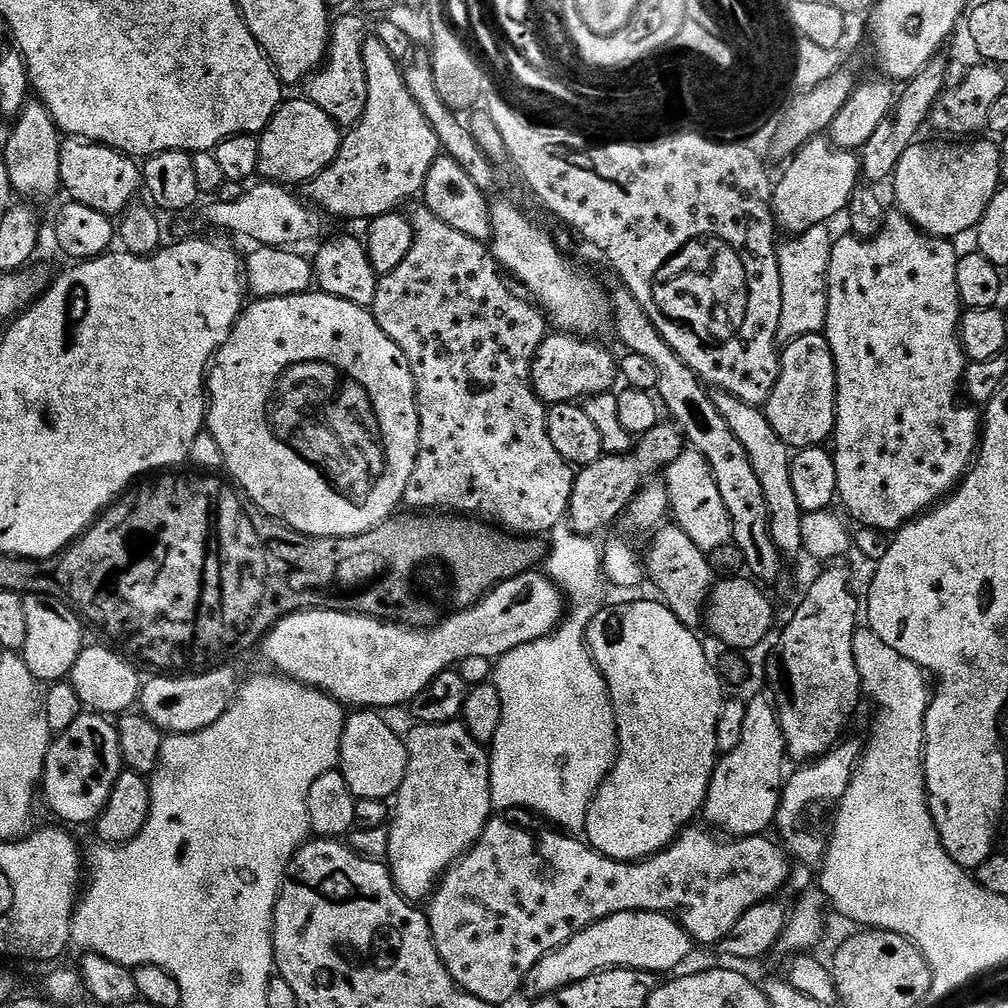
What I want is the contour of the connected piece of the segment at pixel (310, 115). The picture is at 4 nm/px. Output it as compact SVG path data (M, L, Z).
M307 98L299 99L285 99L274 118L270 118L270 122L258 136L258 173L265 181L273 184L307 185L308 181L322 174L322 170L326 170L330 162L334 162L340 149L340 125L314 102Z

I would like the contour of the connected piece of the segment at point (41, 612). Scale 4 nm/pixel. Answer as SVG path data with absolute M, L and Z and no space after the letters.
M28 594L24 596L24 605L26 606L26 646L22 655L30 674L40 682L45 682L44 680L60 682L71 677L74 662L78 662L78 654L86 646L85 625L81 617L63 599L55 596Z

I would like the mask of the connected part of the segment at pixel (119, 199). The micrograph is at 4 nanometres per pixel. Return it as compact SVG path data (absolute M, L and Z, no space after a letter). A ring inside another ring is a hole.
M68 138L60 146L60 187L65 193L68 191L69 201L116 218L142 192L142 168L133 157L104 144Z

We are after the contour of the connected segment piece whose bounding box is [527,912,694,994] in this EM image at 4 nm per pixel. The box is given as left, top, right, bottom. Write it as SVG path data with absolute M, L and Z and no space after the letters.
M623 912L586 926L574 934L574 938L543 956L529 974L527 983L530 988L532 984L536 994L547 994L574 982L582 982L608 968L633 968L653 974L675 973L675 968L691 954L692 948L692 937L671 916L662 912Z

